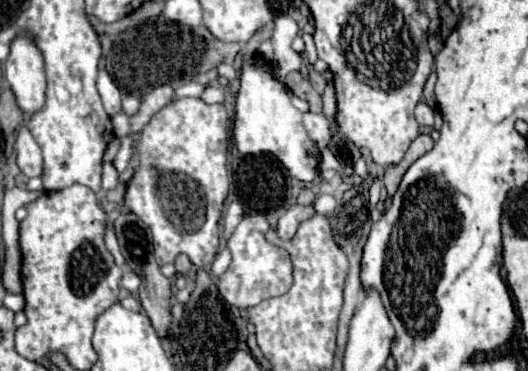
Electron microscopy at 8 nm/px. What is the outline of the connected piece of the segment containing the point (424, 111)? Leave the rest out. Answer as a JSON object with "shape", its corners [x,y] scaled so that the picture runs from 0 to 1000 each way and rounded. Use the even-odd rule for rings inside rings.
{"shape":[[[797,270],[790,286],[786,286],[786,318],[797,340],[816,340],[820,334],[820,291],[809,286],[805,270]]]}

